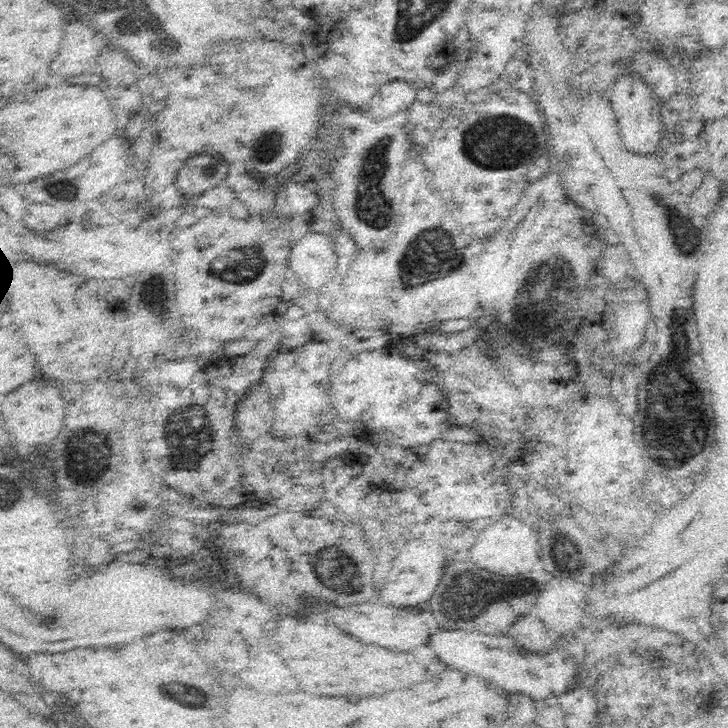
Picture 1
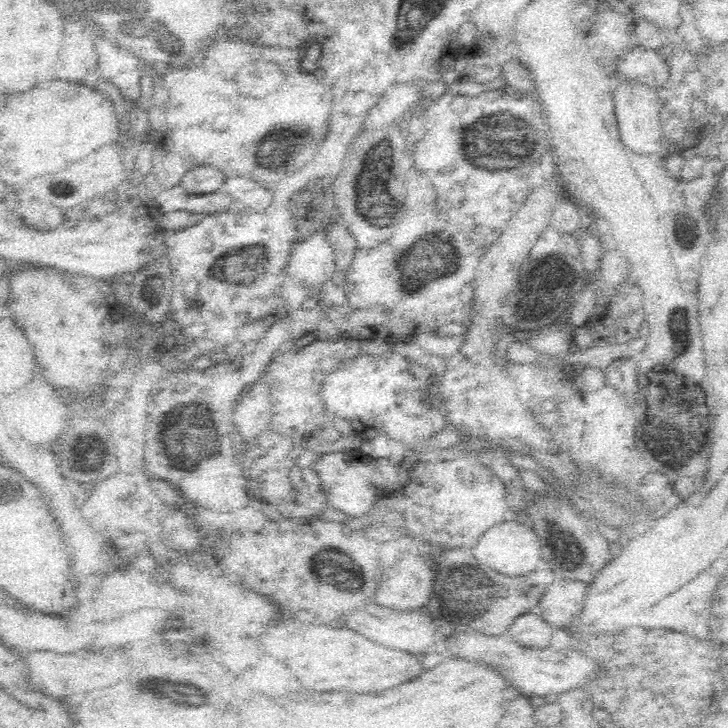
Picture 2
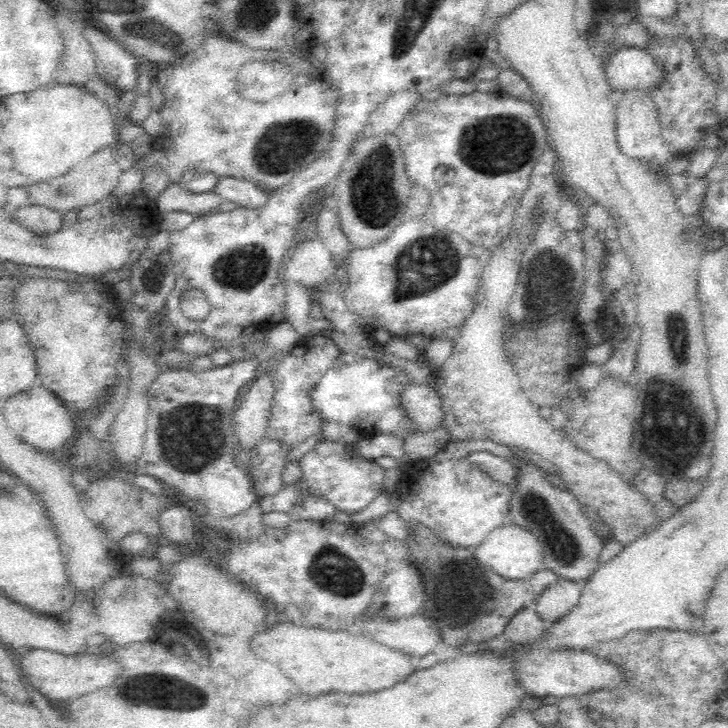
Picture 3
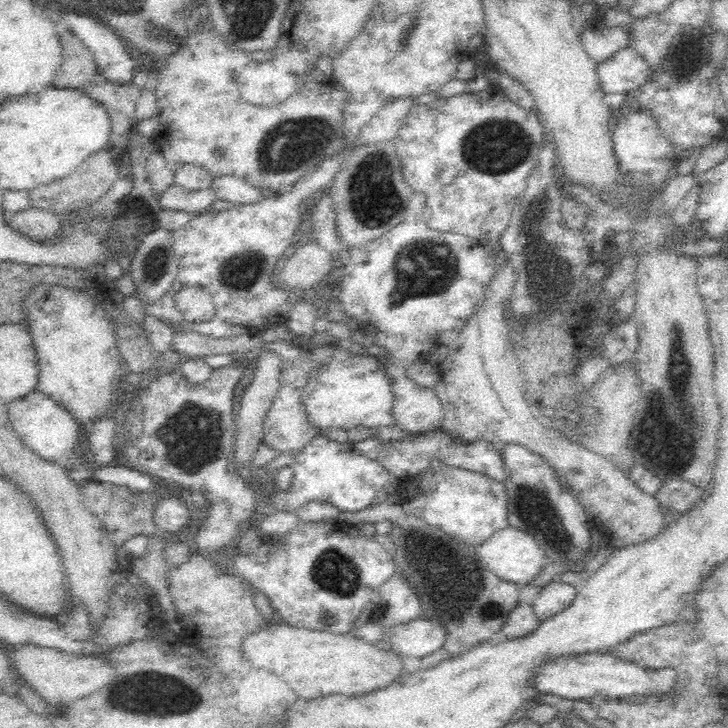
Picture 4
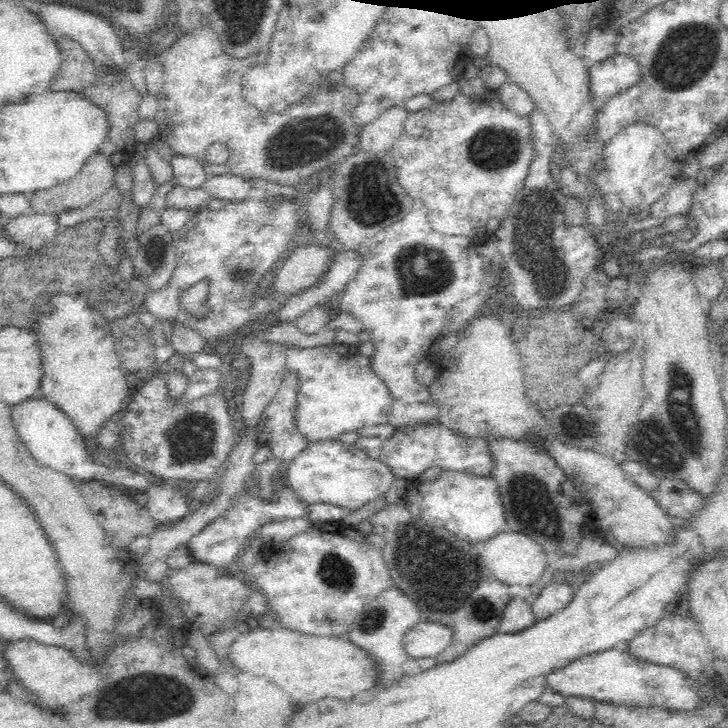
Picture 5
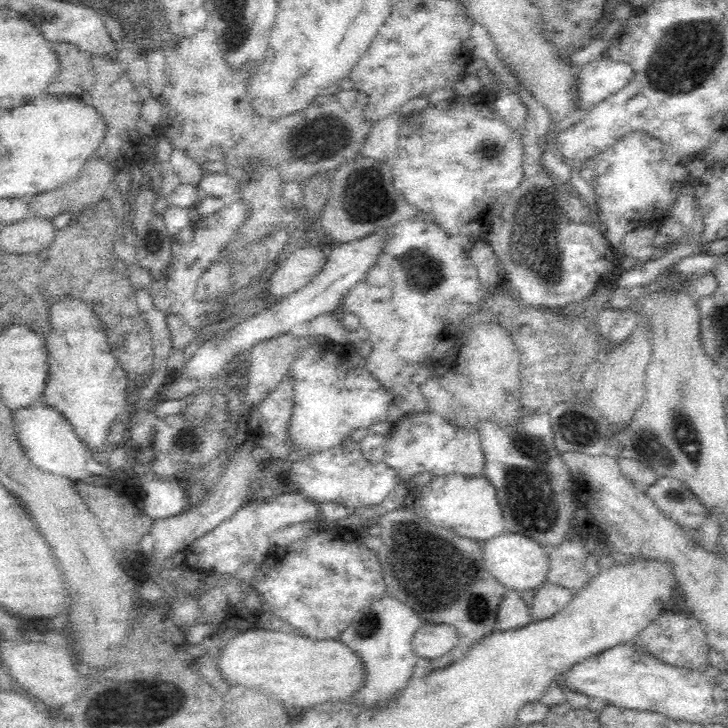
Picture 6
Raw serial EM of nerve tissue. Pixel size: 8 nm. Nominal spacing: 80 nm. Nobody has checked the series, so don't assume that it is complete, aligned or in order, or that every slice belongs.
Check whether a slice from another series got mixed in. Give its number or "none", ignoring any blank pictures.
none

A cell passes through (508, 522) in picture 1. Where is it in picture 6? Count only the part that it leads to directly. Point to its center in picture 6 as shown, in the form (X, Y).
(521, 564)

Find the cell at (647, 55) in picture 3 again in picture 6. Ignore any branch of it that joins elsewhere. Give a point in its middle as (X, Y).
(600, 79)

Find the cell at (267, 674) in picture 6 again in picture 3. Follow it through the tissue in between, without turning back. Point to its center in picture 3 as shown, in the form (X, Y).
(321, 661)

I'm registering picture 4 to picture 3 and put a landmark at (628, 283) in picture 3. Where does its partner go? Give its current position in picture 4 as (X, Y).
(628, 283)

